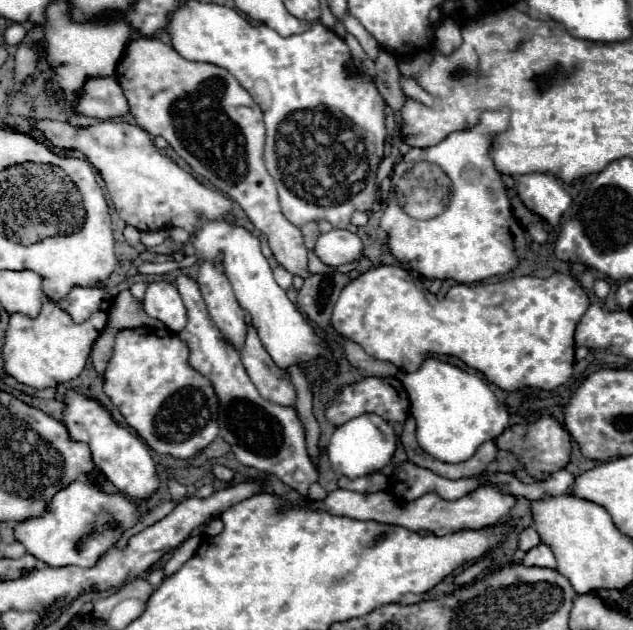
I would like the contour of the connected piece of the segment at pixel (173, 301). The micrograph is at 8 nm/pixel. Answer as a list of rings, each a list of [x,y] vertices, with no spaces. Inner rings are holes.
[[[157,280],[147,286],[143,298],[143,310],[147,316],[161,320],[169,330],[181,332],[187,324],[187,312],[175,284]]]

